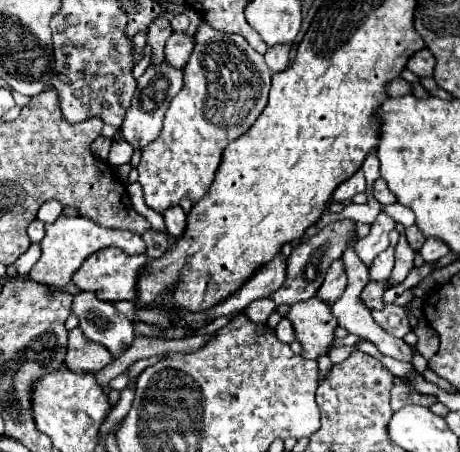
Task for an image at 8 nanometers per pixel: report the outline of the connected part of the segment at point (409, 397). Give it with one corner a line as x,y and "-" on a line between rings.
400,377
394,381
394,387
392,387
392,409
398,411
402,409
404,405
408,403
414,403
414,405
424,405
424,407
430,407
436,403
434,397
422,397
418,395
414,389
410,389

